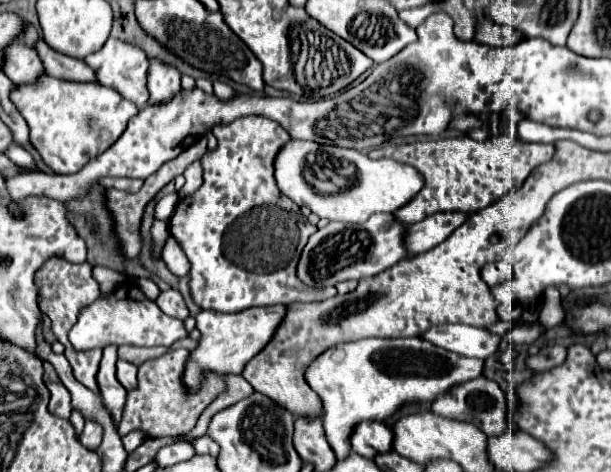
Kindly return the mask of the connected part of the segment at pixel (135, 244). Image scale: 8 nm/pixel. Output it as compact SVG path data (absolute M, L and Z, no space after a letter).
M200 137L194 145L190 145L186 151L182 151L174 161L168 161L166 165L162 165L160 169L158 169L158 173L152 173L146 181L144 181L144 187L138 191L138 193L124 193L124 191L108 191L108 207L110 207L110 211L112 211L112 215L114 215L114 221L116 221L116 231L118 231L118 235L120 235L120 239L122 239L122 245L124 245L124 255L128 257L128 259L134 259L134 257L138 257L138 253L140 253L140 249L142 249L142 235L140 235L140 223L142 223L142 215L144 215L144 209L146 209L146 205L156 197L156 193L164 187L164 185L168 185L176 175L180 175L180 173L184 173L184 169L192 163L192 161L196 161L196 159L200 159L202 157L202 153L206 151L206 137Z

